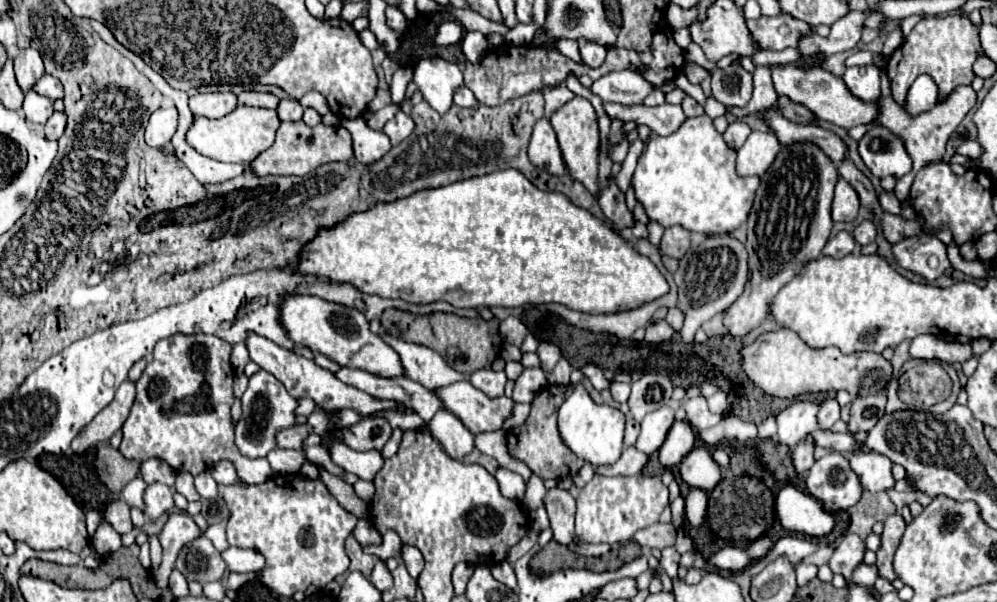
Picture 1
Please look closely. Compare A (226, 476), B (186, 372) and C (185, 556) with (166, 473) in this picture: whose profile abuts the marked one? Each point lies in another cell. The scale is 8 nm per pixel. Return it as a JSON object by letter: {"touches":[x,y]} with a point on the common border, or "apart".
{"A":"apart","B":{"touches":[161,460]},"C":"apart"}

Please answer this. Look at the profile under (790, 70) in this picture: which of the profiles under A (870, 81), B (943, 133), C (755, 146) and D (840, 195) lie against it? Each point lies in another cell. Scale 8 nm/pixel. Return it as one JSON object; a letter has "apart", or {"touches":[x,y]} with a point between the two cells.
{"A":{"touches":[855,95]},"B":{"touches":[878,112]},"C":"apart","D":"apart"}

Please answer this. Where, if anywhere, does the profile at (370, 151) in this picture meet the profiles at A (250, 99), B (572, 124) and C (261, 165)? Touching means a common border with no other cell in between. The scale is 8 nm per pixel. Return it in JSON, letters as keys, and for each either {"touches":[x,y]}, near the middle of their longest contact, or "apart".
{"A":"apart","B":"apart","C":{"touches":[351,137]}}

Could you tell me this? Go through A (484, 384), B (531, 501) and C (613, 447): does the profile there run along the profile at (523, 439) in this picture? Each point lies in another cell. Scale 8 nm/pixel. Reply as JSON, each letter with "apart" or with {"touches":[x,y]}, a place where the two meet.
{"A":"apart","B":{"touches":[538,475]},"C":{"touches":[560,434]}}

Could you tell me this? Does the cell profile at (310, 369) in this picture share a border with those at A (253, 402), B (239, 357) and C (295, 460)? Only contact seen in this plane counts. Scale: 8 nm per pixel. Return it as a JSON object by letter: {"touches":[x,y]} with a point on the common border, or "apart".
{"A":{"touches":[279,381]},"B":{"touches":[247,351]},"C":"apart"}

